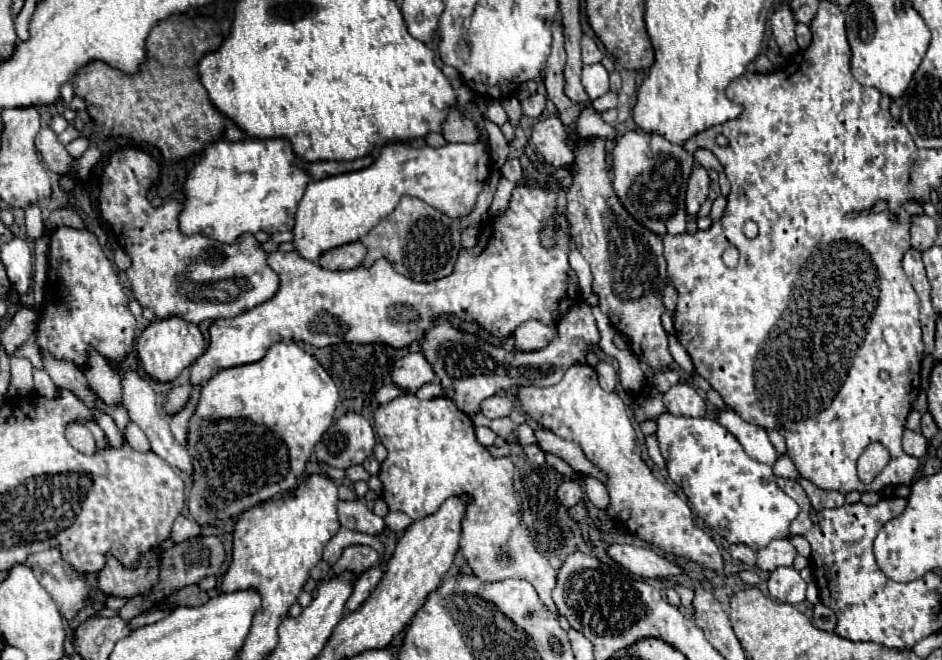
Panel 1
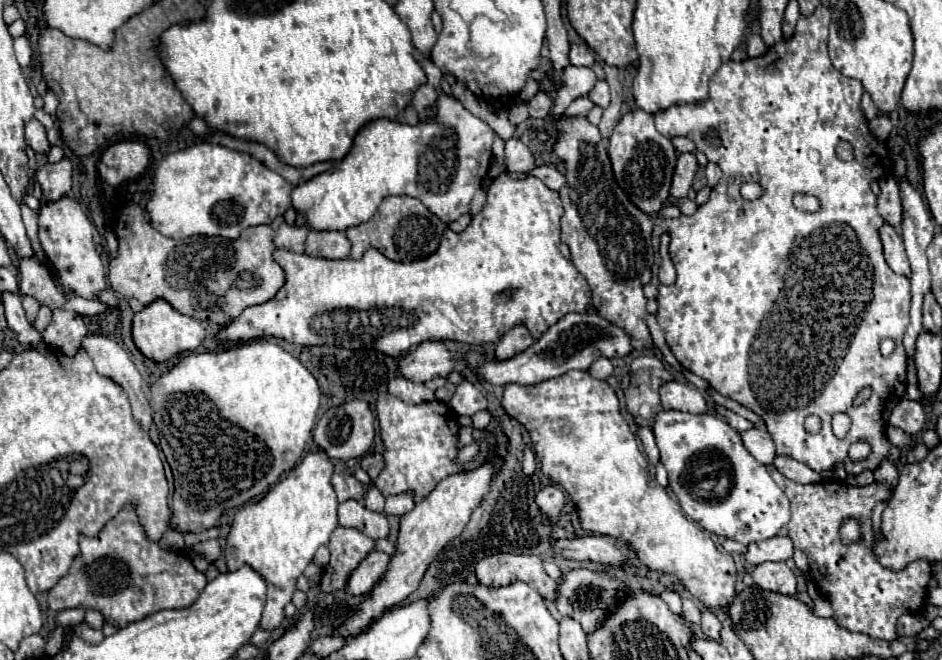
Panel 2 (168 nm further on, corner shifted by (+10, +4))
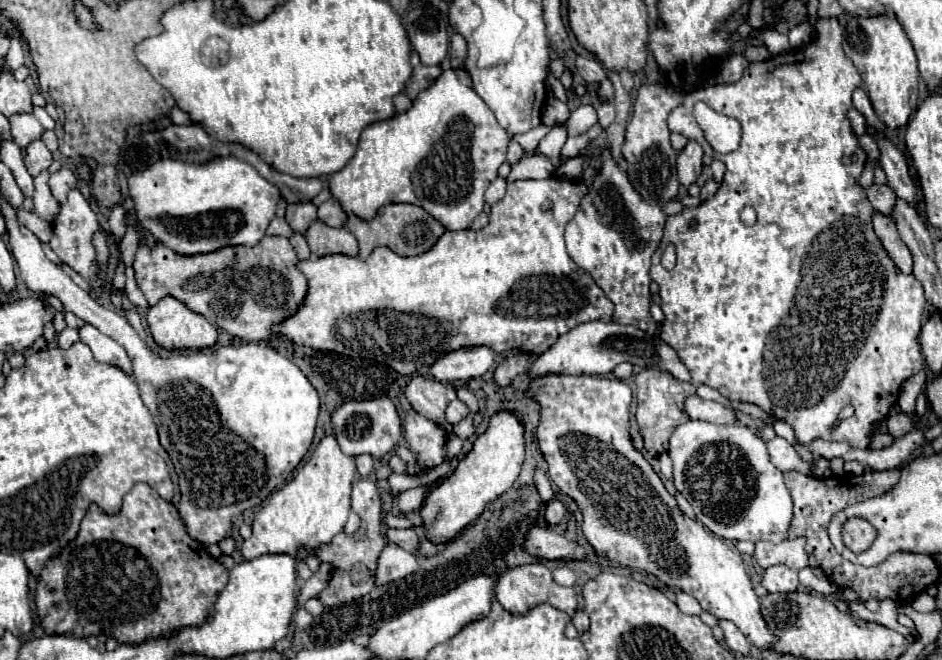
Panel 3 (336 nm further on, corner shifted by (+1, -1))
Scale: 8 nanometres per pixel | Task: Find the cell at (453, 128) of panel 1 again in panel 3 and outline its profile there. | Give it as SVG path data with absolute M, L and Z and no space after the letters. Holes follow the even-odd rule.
M413 50L411 52L411 64L413 64L413 76L405 88L405 94L415 100L419 96L419 92L427 90L439 76L441 76L441 68L439 66L425 66L419 60L419 54Z

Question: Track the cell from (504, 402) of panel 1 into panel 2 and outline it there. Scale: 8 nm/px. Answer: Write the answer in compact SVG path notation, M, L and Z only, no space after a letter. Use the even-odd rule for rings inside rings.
M462 381L456 387L456 393L452 395L448 407L458 415L468 415L472 417L476 411L482 411L488 407L488 399L470 383L470 381Z

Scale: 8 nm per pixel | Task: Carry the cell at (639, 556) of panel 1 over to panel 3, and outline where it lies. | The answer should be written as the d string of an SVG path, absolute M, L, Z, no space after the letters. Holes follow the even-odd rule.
M531 528L527 534L527 542L525 542L527 552L539 556L539 558L547 558L547 560L585 560L587 558L587 550L577 544L575 540L569 540L549 528Z

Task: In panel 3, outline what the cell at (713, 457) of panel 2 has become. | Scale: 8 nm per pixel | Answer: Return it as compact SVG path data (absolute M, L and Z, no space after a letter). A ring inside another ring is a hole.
M687 420L675 426L669 444L673 460L673 484L693 506L697 520L701 520L713 534L725 540L767 540L779 544L787 540L787 530L793 520L793 500L783 484L783 474L769 462L765 442L741 424L711 424L701 420ZM735 476L743 478L743 488L733 504L733 516L713 516L707 502L721 500Z

